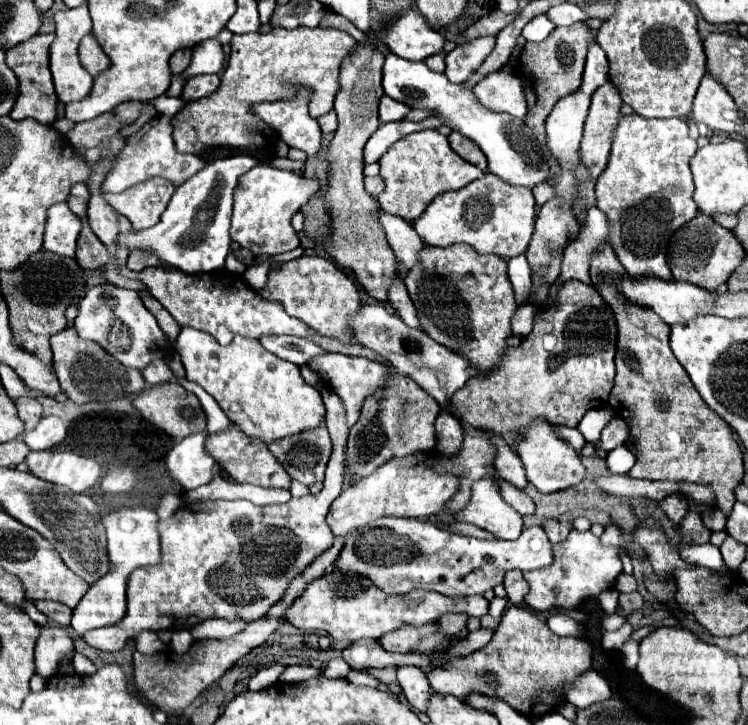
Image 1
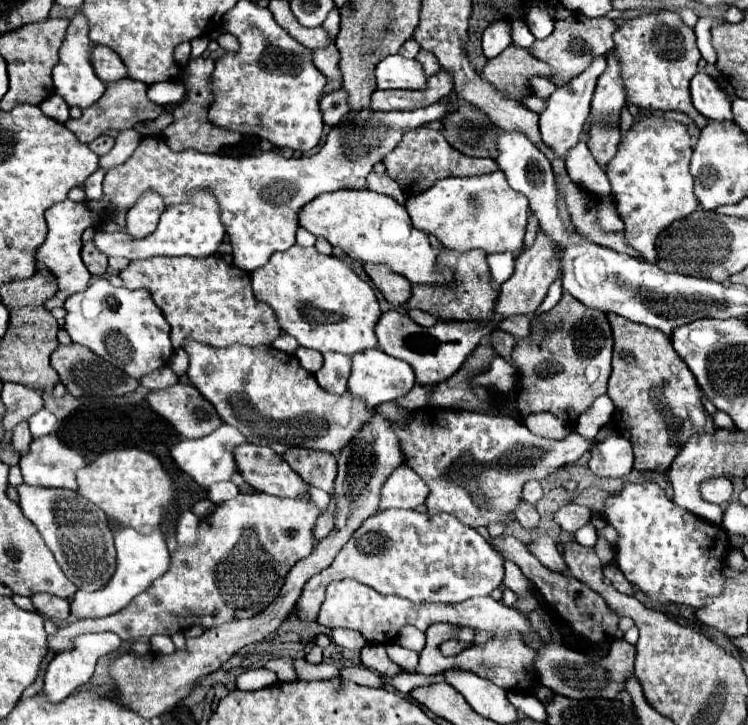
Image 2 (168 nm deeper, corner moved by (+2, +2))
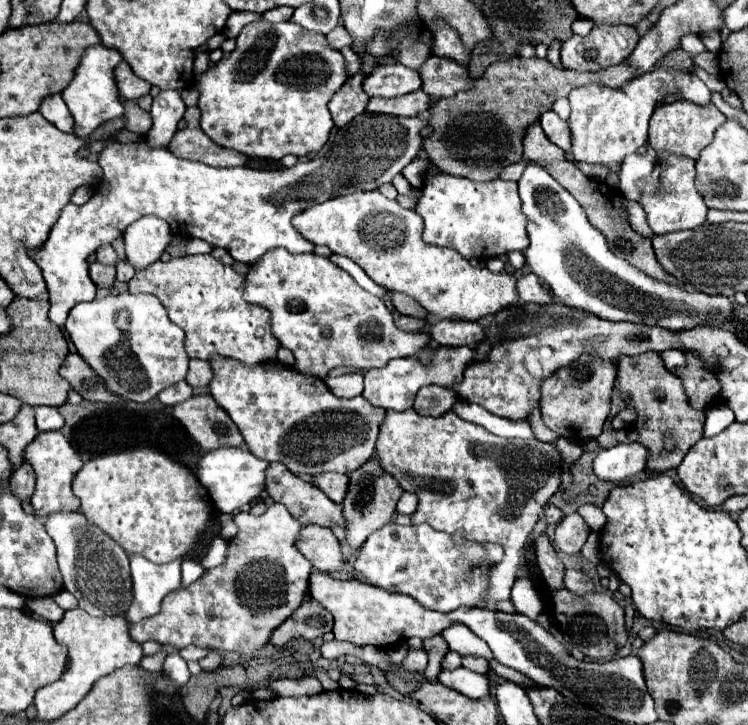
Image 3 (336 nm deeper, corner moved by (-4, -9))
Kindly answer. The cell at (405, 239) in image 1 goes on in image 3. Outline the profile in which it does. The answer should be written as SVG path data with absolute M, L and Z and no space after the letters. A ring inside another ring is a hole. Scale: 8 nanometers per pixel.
M378 190L372 192L354 192L348 196L338 196L326 200L324 204L316 204L294 216L294 228L312 244L328 246L334 254L342 254L352 258L358 266L364 268L370 278L384 286L390 292L404 292L418 300L430 314L450 320L480 320L488 314L496 314L502 308L516 302L516 276L514 274L492 274L488 268L474 268L468 260L464 260L456 250L440 248L434 244L426 244L422 240L422 220L414 210L402 208L396 200L388 200Z

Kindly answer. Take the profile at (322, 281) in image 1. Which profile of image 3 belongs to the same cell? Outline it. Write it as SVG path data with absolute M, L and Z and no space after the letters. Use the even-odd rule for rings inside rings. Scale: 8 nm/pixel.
M284 248L268 252L268 256L250 266L250 272L246 274L244 298L250 304L264 306L272 314L272 334L284 348L292 350L296 358L294 368L308 376L324 378L332 368L340 366L360 370L384 366L392 358L414 356L418 350L430 344L430 336L426 332L404 332L396 328L392 322L392 312L378 296L372 296L360 288L348 272L332 264L328 258L316 254L290 254Z

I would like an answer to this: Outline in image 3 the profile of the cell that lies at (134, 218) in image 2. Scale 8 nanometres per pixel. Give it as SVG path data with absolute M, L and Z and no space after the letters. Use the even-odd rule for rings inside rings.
M144 216L136 220L124 232L126 260L134 268L146 268L160 260L162 252L172 240L172 232L166 220L158 216Z

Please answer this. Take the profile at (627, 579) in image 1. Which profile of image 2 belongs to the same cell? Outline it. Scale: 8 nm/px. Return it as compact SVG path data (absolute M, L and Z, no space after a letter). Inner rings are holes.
M626 483L604 501L604 519L618 531L616 565L624 577L650 599L660 603L704 607L706 597L722 595L728 533L714 523L674 505L658 483Z

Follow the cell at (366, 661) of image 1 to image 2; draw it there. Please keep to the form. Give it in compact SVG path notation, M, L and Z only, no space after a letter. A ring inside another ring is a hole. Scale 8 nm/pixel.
M450 639L450 641L444 641L442 645L440 645L440 651L444 653L444 655L456 655L456 653L460 653L462 649L466 649L468 645L466 643L460 643L460 641L456 641L456 639Z

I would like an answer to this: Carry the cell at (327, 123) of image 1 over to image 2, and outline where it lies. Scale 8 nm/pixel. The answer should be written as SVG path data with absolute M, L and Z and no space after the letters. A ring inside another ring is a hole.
M340 87L340 89L336 89L336 91L326 93L326 95L322 97L322 101L320 101L320 111L322 111L322 115L324 115L324 123L326 123L326 125L330 125L330 127L336 125L336 123L350 111L346 91Z

